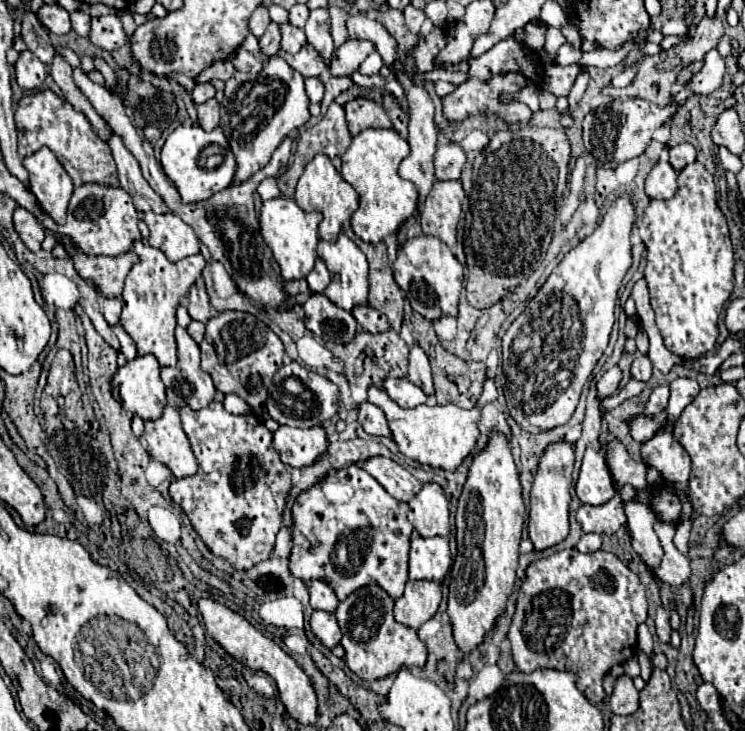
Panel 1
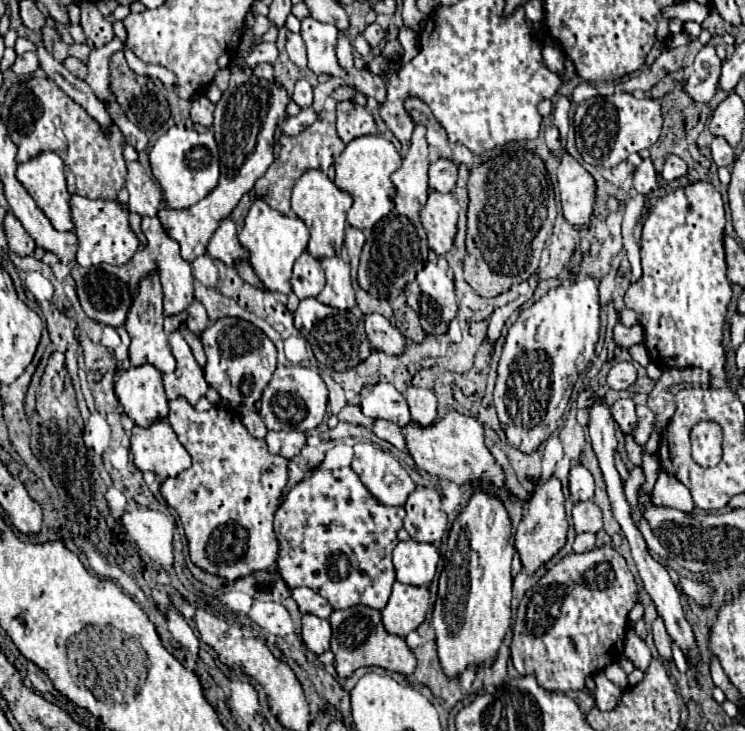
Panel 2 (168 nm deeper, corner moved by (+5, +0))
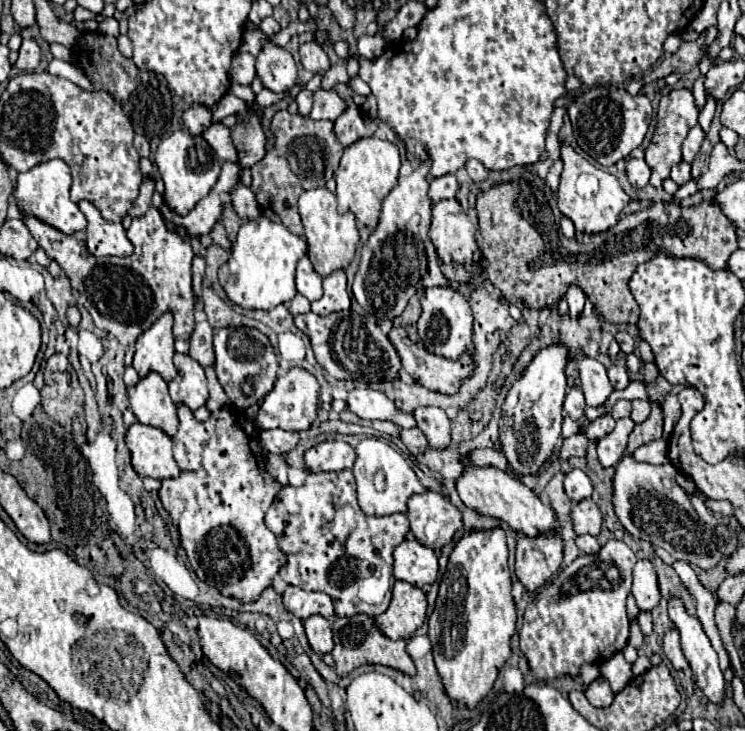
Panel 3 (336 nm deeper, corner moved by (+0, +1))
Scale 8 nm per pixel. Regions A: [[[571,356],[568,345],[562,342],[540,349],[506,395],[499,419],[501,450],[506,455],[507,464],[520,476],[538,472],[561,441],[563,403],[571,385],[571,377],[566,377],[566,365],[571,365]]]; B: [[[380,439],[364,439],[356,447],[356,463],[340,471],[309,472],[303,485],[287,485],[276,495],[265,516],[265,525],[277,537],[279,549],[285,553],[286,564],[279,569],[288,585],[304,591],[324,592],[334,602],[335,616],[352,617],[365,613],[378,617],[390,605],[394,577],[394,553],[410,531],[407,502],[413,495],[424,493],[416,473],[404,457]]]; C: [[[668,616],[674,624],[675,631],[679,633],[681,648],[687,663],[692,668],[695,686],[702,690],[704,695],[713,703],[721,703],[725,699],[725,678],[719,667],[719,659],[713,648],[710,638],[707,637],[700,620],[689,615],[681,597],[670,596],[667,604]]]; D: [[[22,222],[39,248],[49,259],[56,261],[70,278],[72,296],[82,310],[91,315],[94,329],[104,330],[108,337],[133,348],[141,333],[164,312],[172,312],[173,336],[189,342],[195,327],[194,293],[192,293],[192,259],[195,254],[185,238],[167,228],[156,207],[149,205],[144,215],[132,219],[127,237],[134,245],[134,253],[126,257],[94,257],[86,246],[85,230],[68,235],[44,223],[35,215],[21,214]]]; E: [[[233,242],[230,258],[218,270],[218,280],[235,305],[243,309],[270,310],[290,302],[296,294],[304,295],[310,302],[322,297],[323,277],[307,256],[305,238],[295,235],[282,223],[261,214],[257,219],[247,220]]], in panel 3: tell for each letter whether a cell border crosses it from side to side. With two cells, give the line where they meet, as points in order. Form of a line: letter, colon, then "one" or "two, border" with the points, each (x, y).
A: one
B: two, border (352, 468), (357, 503), (363, 512), (367, 515), (384, 515), (392, 512), (406, 514)
C: one
D: one
E: two, border (306, 255), (304, 254), (297, 261), (295, 267), (294, 283), (298, 293)

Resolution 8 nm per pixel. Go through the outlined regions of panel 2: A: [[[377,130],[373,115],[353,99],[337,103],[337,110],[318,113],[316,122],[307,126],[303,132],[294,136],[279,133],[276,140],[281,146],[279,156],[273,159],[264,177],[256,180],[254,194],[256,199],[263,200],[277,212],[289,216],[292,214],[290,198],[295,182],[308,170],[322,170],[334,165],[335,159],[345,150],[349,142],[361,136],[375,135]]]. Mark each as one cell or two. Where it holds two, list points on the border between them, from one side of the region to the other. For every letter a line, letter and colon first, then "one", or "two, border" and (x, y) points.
A: two, border (336, 111), (335, 131), (345, 145)

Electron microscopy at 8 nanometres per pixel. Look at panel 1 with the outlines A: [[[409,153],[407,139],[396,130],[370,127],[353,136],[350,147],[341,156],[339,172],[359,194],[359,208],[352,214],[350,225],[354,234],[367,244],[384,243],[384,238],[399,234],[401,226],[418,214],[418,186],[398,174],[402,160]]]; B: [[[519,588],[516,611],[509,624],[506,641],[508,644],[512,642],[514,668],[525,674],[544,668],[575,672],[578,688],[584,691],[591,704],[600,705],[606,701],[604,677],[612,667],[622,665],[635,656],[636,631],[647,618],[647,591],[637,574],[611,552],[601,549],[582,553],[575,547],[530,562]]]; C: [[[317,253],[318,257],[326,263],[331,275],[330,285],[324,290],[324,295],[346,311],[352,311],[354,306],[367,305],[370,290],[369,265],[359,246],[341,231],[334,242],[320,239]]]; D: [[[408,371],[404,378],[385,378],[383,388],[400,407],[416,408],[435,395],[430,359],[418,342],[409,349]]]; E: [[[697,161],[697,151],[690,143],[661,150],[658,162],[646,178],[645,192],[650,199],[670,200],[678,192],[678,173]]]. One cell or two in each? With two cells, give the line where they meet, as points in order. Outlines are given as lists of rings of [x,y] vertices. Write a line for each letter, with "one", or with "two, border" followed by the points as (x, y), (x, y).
A: one
B: one
C: one
D: two, border (405, 377), (418, 385), (428, 395)
E: two, border (669, 147), (668, 161), (677, 173)

